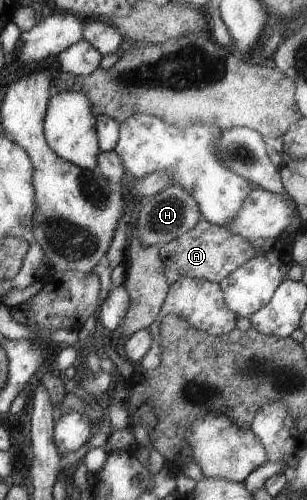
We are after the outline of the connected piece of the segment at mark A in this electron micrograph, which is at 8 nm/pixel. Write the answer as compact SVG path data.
M202 218L192 230L164 243L159 248L159 255L163 262L166 278L170 283L186 277L196 277L219 283L226 275L232 274L248 259L252 259L254 255L262 251L264 251L262 244L249 242L243 236L231 233L226 227L210 224Z

